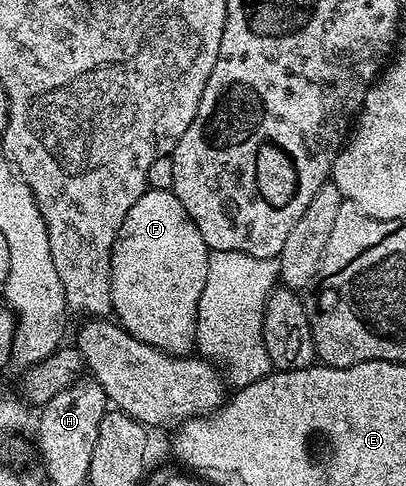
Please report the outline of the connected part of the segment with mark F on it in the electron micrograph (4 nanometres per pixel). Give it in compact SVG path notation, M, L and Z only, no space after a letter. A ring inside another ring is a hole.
M146 188L145 194L127 211L123 227L111 251L111 299L113 313L122 329L151 347L183 357L194 352L197 343L197 312L199 295L207 287L210 250L199 235L199 227L187 215L187 207L170 190Z

